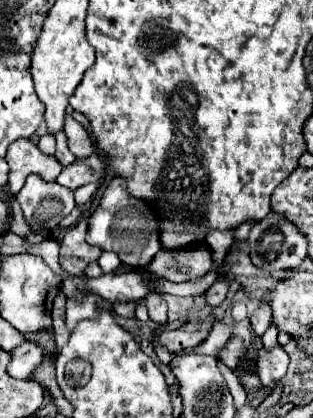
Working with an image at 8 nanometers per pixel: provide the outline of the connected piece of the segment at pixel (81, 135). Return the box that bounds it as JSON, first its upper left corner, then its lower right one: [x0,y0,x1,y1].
[64,116,96,158]

